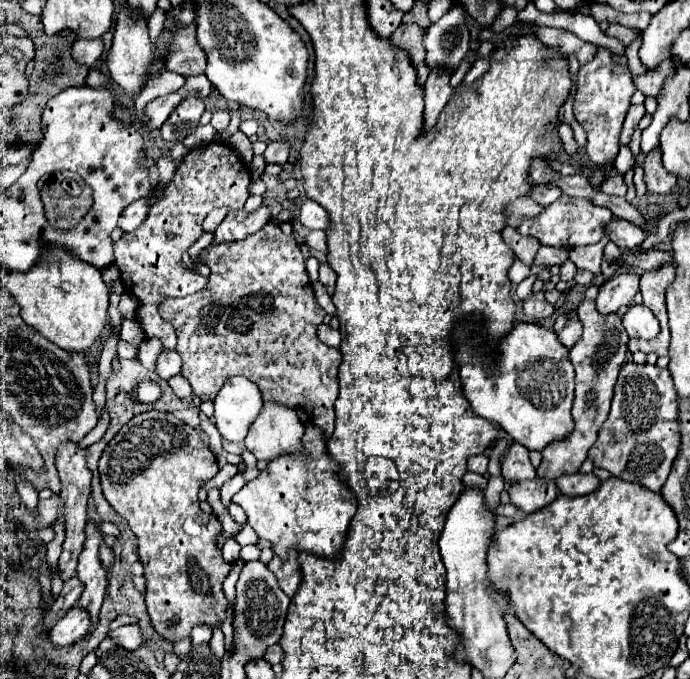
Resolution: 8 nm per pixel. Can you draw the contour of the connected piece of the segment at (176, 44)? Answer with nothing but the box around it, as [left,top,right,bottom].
[164,26,206,78]

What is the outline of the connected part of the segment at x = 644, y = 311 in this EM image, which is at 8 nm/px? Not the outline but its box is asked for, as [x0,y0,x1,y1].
[622,304,660,340]

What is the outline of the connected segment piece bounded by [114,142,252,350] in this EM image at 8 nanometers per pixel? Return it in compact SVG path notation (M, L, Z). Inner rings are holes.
M214 142L204 148L190 150L182 164L176 168L172 182L160 192L158 202L154 208L150 208L150 214L142 226L138 226L134 232L122 234L122 238L114 244L114 258L122 284L130 286L130 292L140 300L136 318L146 338L158 336L166 350L176 348L176 334L174 328L164 322L164 318L160 318L160 302L172 296L194 294L208 282L208 277L196 274L184 266L182 255L201 237L204 218L214 208L226 206L230 210L240 210L244 206L248 200L250 180L248 166L234 154L228 144Z

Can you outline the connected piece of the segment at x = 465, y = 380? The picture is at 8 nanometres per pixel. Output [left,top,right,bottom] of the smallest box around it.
[454,324,574,452]

